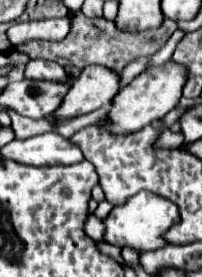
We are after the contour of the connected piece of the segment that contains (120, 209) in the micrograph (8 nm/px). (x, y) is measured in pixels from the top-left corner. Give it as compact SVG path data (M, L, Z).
M138 192L136 196L132 196L124 206L116 206L110 216L104 220L106 224L106 242L114 244L114 246L132 246L138 252L146 252L146 250L156 250L166 246L166 242L160 238L172 224L176 224L180 220L178 216L178 208L152 192Z

